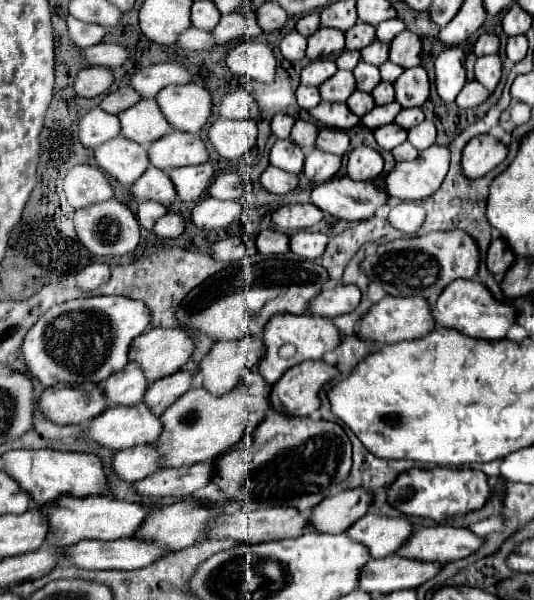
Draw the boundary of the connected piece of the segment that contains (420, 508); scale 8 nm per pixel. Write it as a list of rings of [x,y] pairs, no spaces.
[[[411,468],[397,476],[393,484],[387,486],[387,502],[405,516],[431,518],[435,522],[447,522],[449,518],[465,516],[471,510],[481,508],[491,494],[487,476],[477,470],[457,470],[457,468]]]

